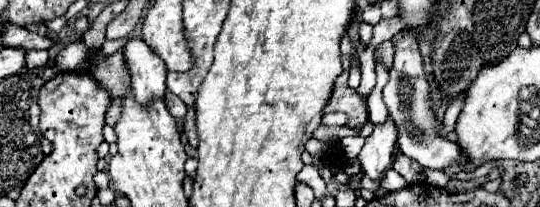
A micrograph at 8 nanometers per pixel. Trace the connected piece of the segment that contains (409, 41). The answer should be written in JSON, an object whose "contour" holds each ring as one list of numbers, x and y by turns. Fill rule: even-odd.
{"contour":[[401,31,397,37,393,37,393,45,395,45,395,59,389,71,391,79,383,89,383,99,389,109,389,115,397,125,399,145,403,155,415,159,427,169,445,169,449,165,455,165,461,157,461,149,457,143,437,133,437,119,429,103,429,83,423,73,417,35,413,31]]}

